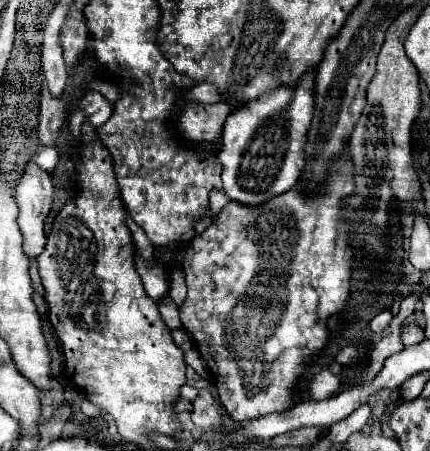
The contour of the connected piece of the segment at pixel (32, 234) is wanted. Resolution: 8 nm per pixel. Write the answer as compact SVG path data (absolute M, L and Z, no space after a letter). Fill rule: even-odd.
M33 160L25 164L25 170L17 182L17 224L25 236L25 254L29 258L39 256L45 248L43 224L53 202L53 182Z

